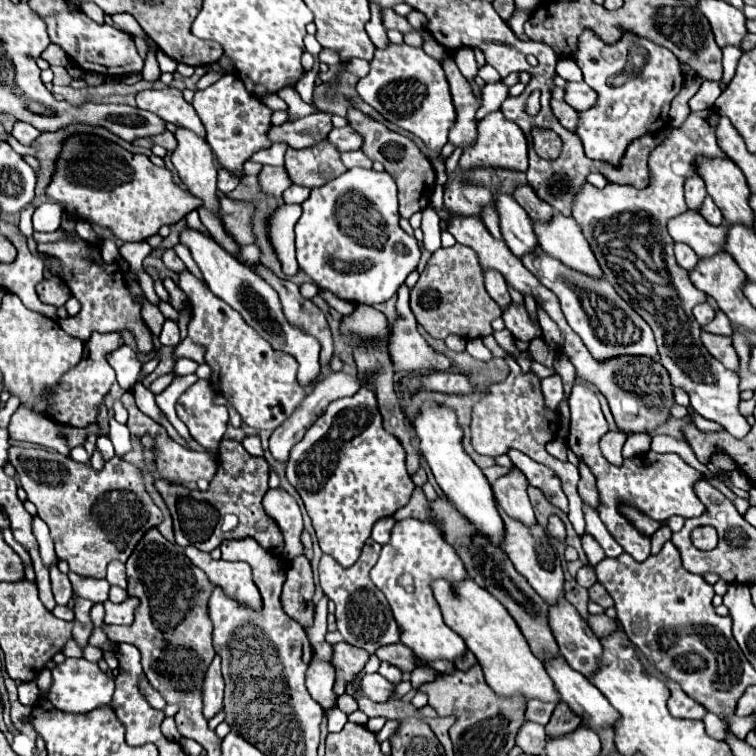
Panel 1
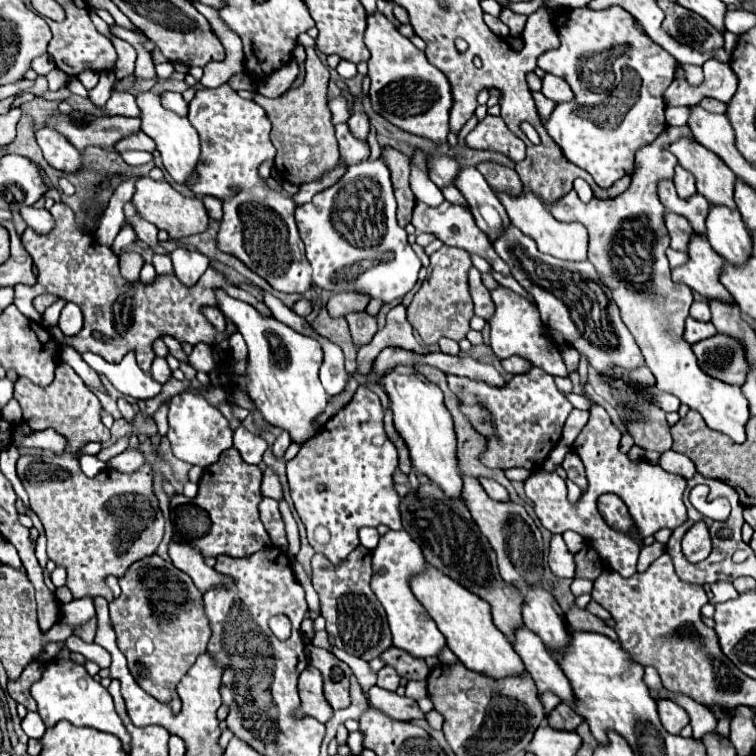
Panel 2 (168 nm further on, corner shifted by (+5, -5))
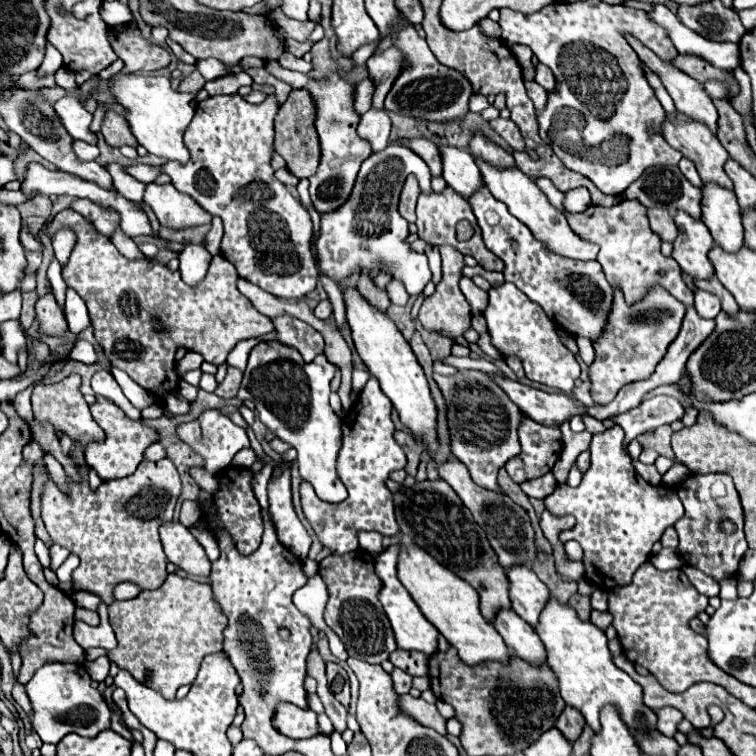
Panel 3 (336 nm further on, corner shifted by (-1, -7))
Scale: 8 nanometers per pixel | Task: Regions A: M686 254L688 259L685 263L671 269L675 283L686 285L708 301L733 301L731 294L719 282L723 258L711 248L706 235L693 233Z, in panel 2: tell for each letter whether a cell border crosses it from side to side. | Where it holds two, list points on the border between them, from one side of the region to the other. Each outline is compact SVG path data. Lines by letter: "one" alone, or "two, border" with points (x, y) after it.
A: one

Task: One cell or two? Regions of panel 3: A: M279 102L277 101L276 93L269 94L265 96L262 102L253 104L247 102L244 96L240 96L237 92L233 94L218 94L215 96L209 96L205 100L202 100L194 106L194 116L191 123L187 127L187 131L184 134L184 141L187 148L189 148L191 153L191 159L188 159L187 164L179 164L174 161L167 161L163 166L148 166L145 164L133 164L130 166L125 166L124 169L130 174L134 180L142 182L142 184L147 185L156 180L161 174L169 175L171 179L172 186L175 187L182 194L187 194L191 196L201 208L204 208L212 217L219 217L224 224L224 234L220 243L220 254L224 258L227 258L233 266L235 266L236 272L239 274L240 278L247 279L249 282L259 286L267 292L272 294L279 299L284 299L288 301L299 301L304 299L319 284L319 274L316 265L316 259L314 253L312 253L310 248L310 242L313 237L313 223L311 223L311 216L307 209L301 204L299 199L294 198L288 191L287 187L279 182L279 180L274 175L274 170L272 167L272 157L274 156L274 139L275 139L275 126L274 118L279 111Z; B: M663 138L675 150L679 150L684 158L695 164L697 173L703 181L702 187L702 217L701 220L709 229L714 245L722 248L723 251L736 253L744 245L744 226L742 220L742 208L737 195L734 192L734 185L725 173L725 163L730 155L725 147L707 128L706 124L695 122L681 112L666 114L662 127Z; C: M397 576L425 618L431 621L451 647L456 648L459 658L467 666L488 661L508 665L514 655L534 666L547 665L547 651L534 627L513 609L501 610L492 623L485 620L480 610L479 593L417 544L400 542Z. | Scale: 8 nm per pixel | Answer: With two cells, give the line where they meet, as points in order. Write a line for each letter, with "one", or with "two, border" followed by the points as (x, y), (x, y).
A: one
B: two, border (703, 185), (714, 182), (733, 191)
C: two, border (492, 622), (492, 625), (513, 655)

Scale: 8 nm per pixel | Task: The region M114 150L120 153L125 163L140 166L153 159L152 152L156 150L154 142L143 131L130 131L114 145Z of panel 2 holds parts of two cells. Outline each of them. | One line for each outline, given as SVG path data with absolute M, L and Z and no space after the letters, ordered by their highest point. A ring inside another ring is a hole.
M130 131L128 135L125 135L119 142L114 145L114 150L117 153L124 151L144 151L152 153L156 150L154 142L143 131Z
M124 151L120 153L125 163L133 166L140 166L153 159L151 153L144 151Z

